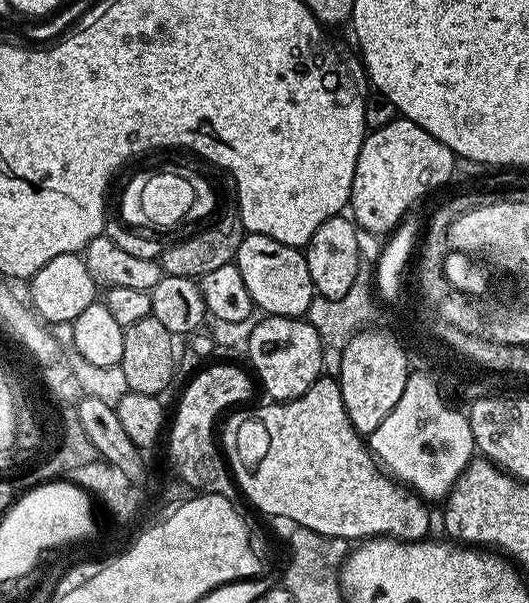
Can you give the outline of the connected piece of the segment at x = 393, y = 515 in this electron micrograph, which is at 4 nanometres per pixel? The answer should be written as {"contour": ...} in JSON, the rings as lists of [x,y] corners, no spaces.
{"contour":[[[336,378],[317,379],[297,399],[265,401],[250,415],[241,411],[244,410],[234,410],[224,420],[223,455],[240,494],[246,495],[263,514],[273,519],[290,519],[315,533],[328,535],[330,539],[364,541],[392,537],[421,541],[428,536],[425,535],[429,531],[426,500],[386,474],[373,458],[366,440],[357,434],[347,417],[341,384]]]}

